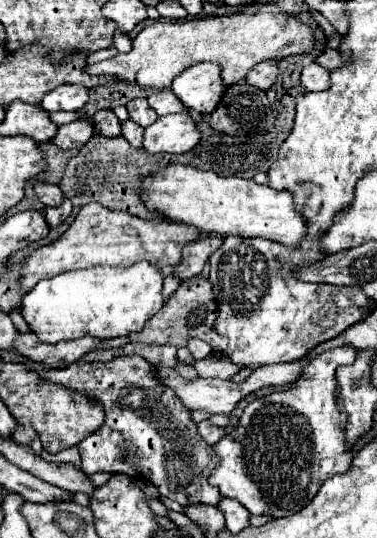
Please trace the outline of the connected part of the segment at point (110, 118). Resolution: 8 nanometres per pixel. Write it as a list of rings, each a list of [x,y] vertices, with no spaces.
[[[101,109],[93,115],[93,127],[103,137],[117,137],[121,135],[121,123],[111,109]]]

